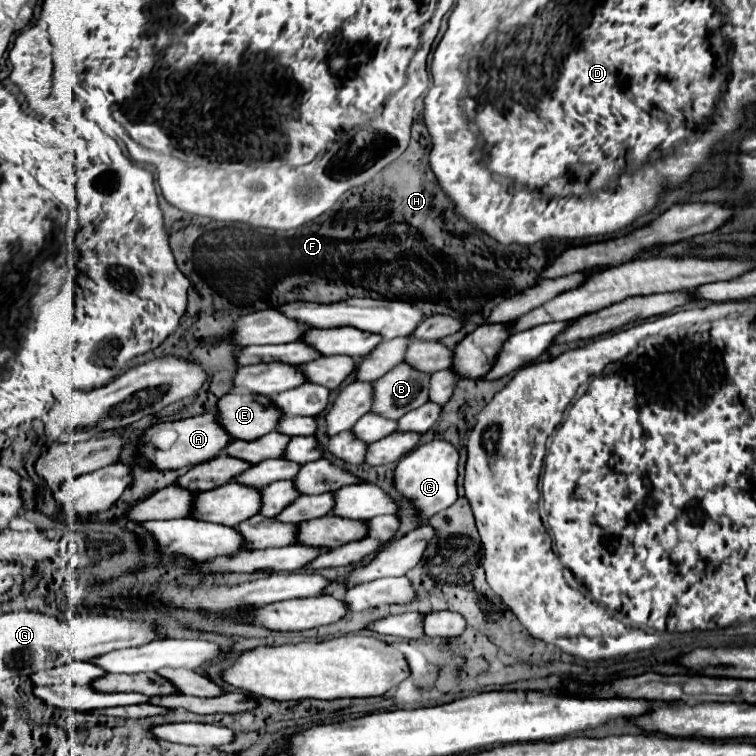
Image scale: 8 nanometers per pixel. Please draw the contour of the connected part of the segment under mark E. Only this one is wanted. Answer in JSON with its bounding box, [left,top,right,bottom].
[218,393,282,441]

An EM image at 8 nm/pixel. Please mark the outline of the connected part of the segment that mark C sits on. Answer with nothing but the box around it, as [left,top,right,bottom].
[394,439,460,519]

